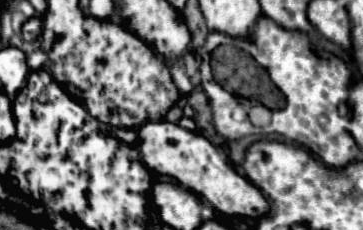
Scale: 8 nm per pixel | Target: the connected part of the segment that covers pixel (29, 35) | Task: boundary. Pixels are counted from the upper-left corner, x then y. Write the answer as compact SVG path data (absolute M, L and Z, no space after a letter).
M29 18L21 26L21 38L25 42L35 42L41 36L41 18Z

